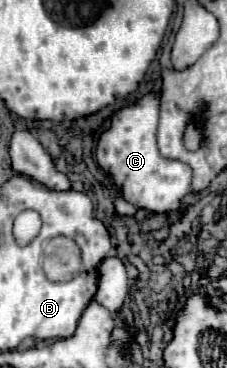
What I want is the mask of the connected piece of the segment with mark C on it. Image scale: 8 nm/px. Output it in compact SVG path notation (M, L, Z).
M147 93L135 105L119 109L111 117L111 127L99 135L97 141L97 163L113 177L115 185L121 187L121 197L149 213L171 213L179 211L183 197L191 191L193 171L189 165L171 161L159 155L155 145L159 121L159 93Z

